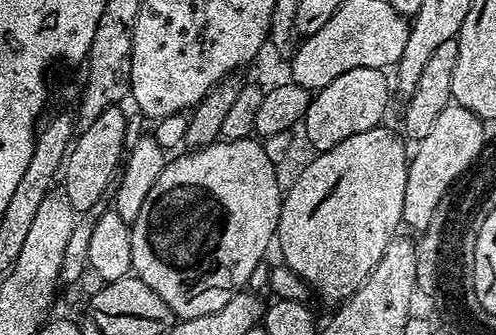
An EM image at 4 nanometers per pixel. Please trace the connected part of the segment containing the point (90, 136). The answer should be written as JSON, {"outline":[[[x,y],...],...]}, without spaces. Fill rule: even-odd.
{"outline":[[[119,105],[105,109],[105,113],[101,113],[101,117],[93,121],[93,125],[78,132],[70,151],[67,152],[67,158],[61,168],[61,190],[69,197],[69,205],[73,205],[77,213],[94,212],[94,207],[102,199],[107,186],[108,189],[112,186],[120,170],[121,160],[129,143],[127,115],[123,109]]]}

